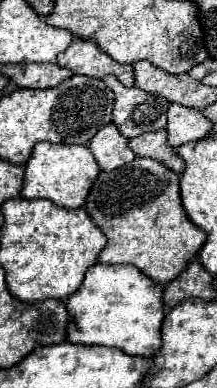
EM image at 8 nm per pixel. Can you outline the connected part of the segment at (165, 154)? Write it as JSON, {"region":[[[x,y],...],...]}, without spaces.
{"region":[[[165,130],[141,134],[133,140],[129,140],[129,148],[137,156],[147,156],[147,158],[153,158],[153,160],[161,162],[163,166],[167,166],[175,174],[183,172],[183,160],[175,154],[173,148],[167,146],[167,132]]]}

